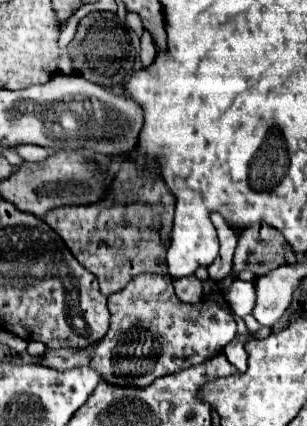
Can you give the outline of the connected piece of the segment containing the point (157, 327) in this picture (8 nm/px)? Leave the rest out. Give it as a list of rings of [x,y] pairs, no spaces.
[[[140,274],[136,276],[122,292],[108,296],[108,308],[110,308],[110,328],[102,340],[98,340],[94,346],[88,346],[82,352],[74,350],[46,350],[42,354],[42,364],[56,368],[60,372],[66,372],[74,366],[90,366],[94,368],[108,384],[112,386],[148,386],[156,378],[202,364],[204,360],[210,360],[224,352],[224,346],[234,338],[236,334],[236,320],[234,316],[224,310],[218,302],[212,298],[202,298],[198,304],[184,304],[178,300],[174,292],[172,278],[168,274]]]

